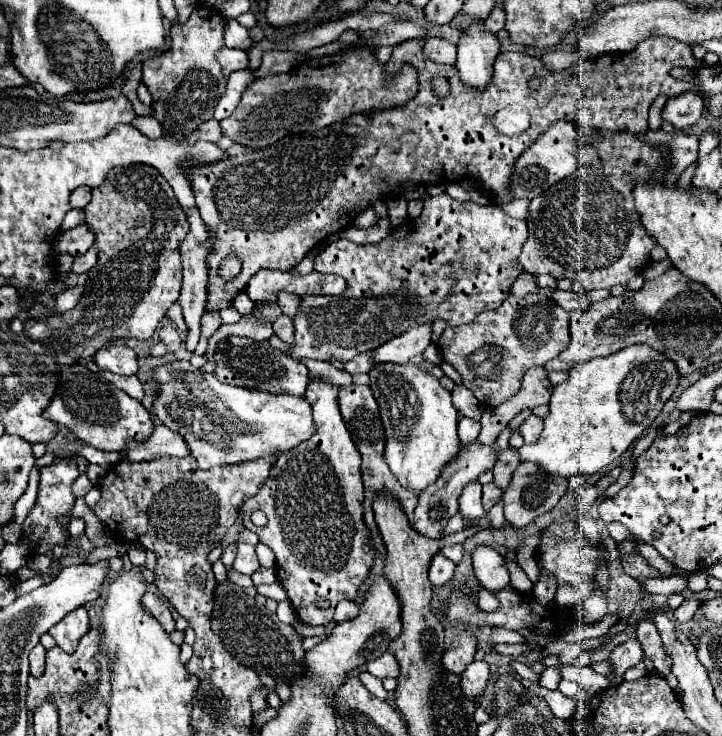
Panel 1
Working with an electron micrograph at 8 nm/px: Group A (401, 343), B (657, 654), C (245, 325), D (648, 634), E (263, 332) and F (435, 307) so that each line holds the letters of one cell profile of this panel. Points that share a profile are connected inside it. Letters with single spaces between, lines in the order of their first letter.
A
B D
C E
F

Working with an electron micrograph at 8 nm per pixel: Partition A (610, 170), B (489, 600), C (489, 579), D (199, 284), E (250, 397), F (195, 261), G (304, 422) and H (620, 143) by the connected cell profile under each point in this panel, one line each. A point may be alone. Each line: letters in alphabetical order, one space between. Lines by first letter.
A H
B
C
D F
E G

